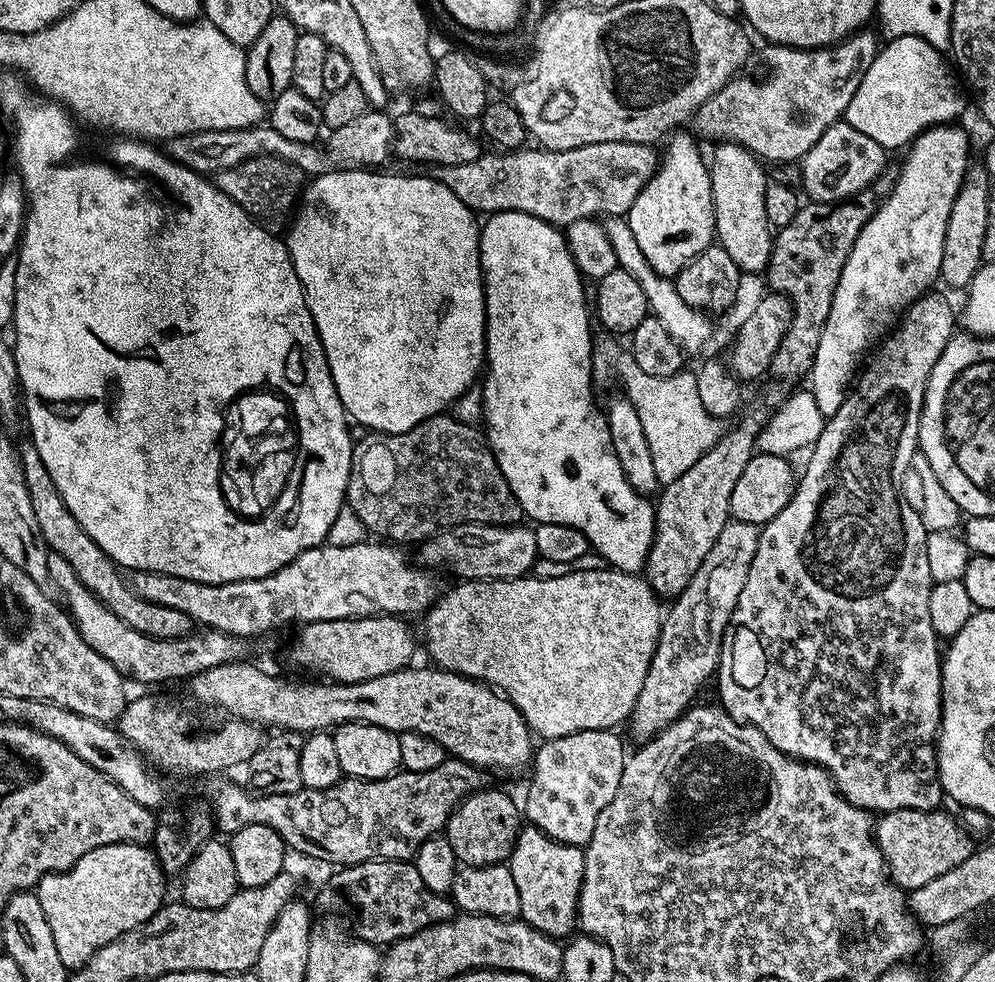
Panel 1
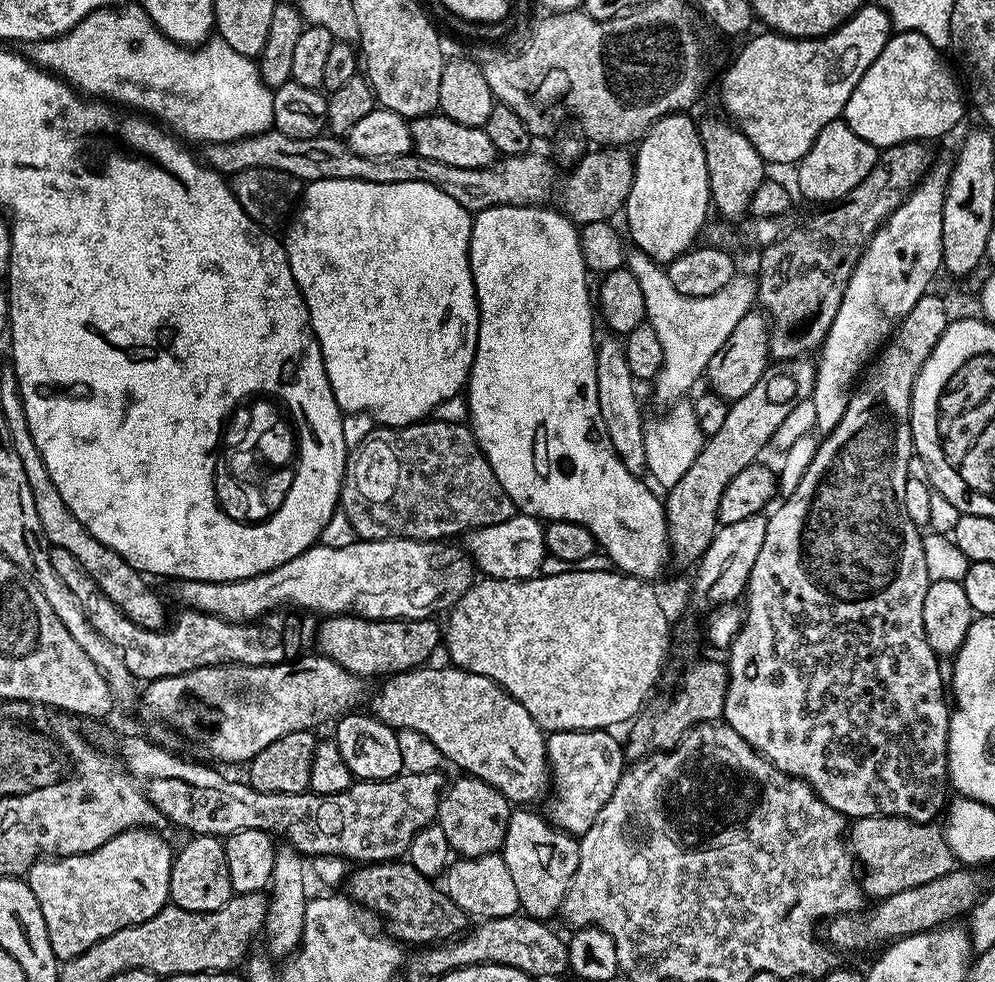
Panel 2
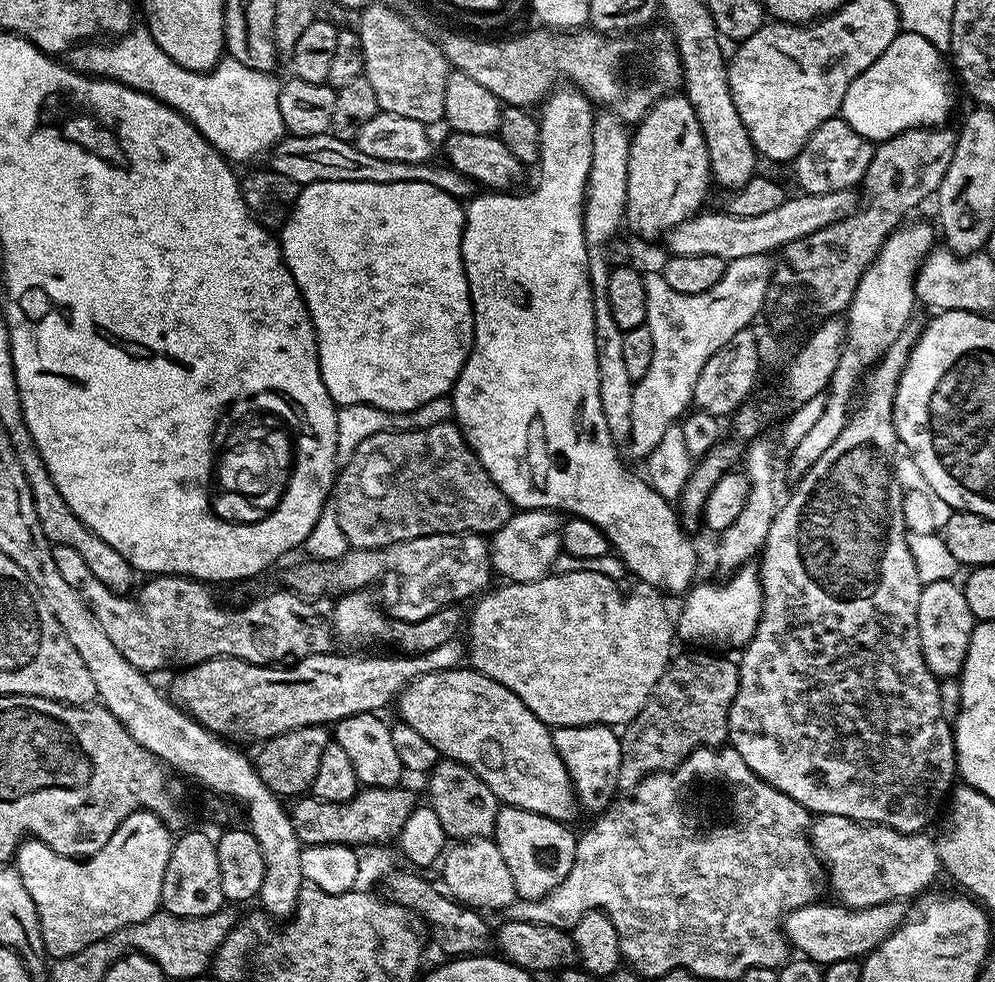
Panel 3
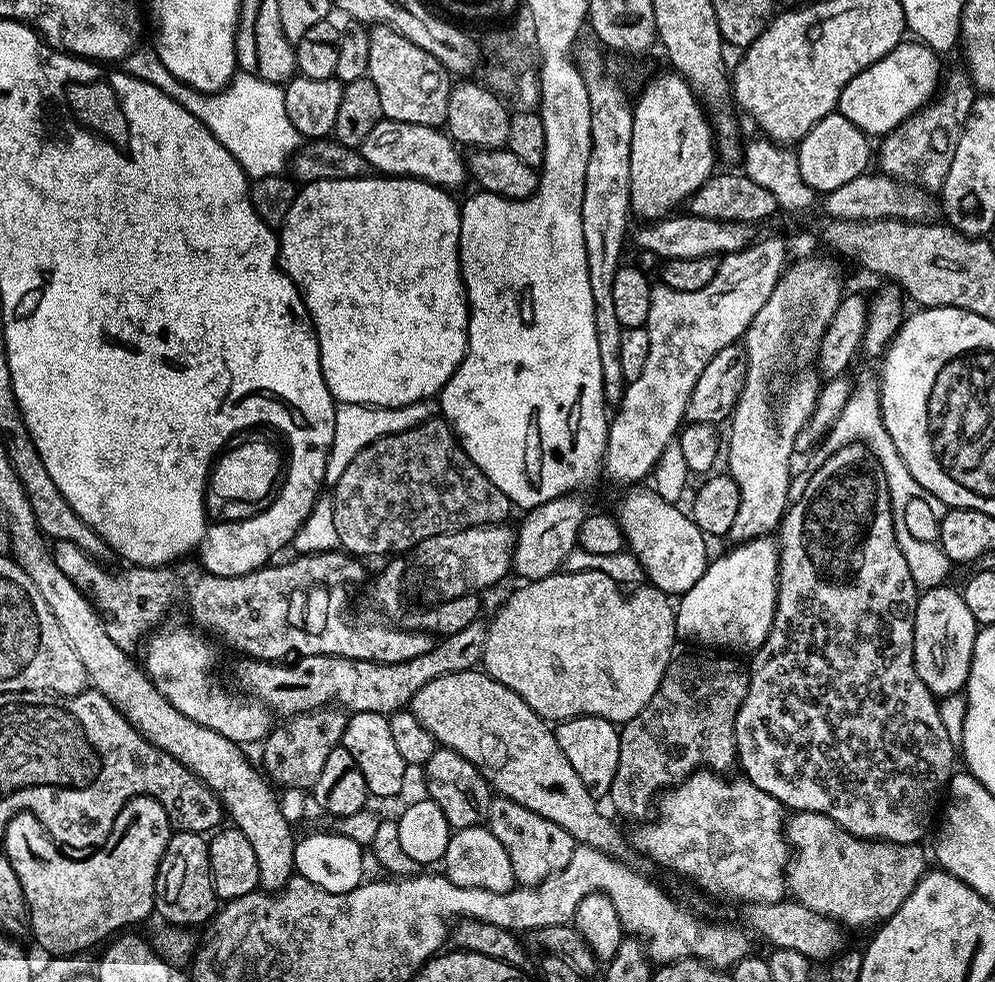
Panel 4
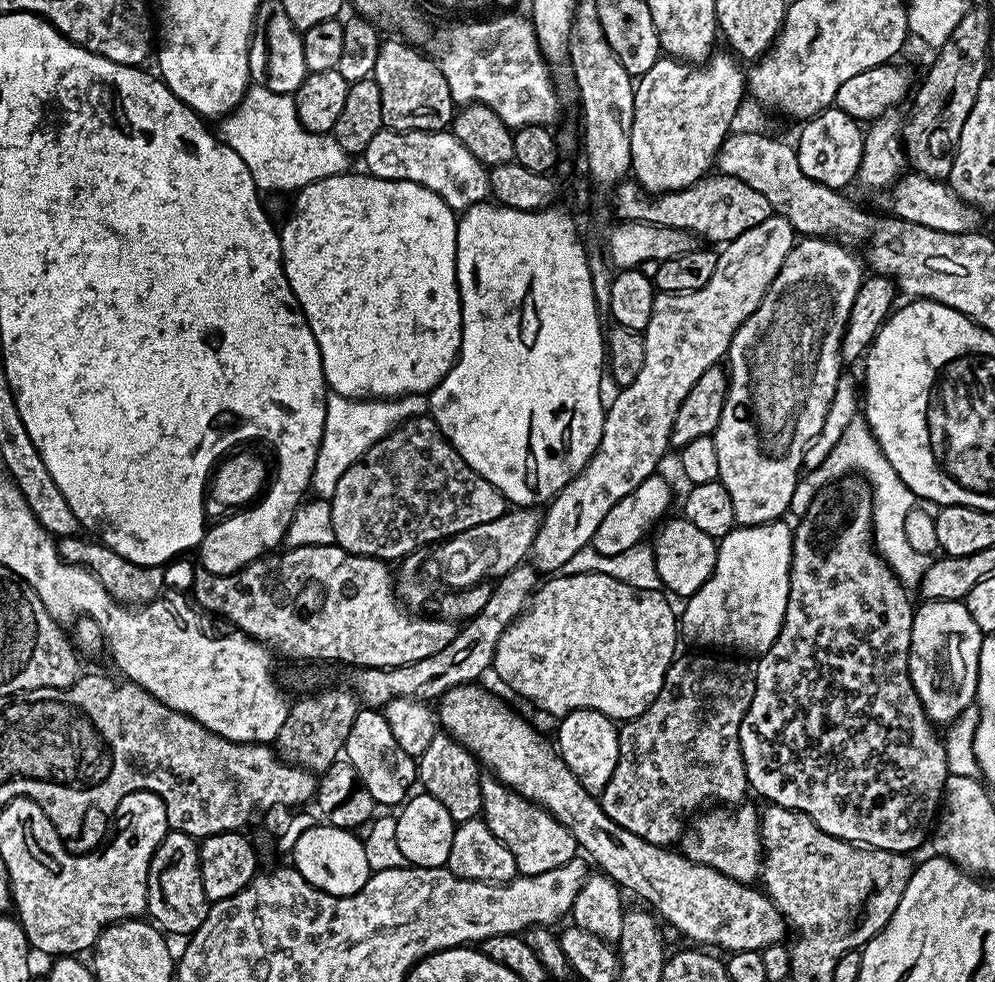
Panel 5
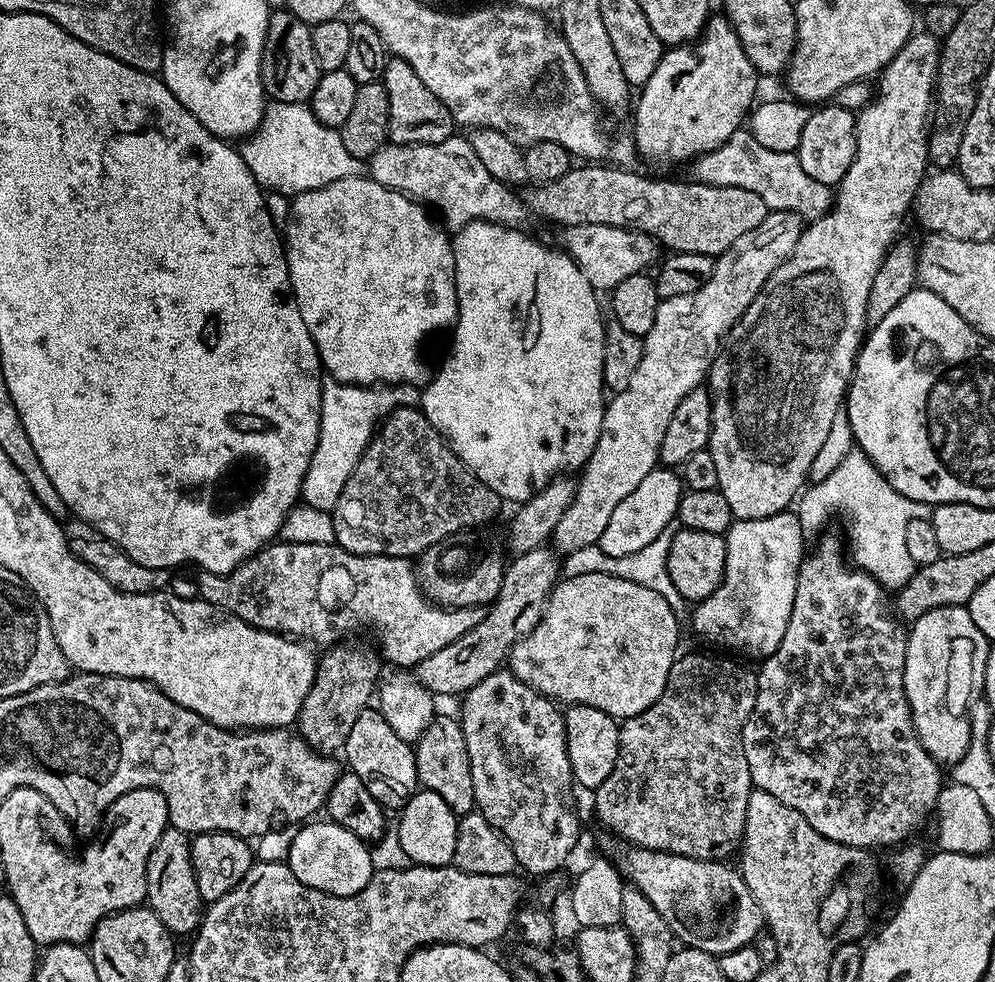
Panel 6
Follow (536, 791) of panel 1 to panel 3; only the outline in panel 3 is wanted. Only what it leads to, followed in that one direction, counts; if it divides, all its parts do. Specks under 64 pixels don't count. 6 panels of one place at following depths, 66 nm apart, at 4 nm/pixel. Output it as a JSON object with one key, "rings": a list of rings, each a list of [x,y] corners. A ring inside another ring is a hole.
{"rings":[[[583,724],[582,726],[566,726],[552,728],[552,741],[566,766],[572,779],[572,789],[576,791],[576,803],[591,814],[605,812],[609,804],[613,803],[618,789],[618,770],[620,769],[620,736],[607,724]]]}

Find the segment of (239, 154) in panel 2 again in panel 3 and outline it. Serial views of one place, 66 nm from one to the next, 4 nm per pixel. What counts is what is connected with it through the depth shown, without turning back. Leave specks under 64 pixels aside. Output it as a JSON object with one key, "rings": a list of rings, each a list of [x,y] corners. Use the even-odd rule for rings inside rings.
{"rings":[[[331,134],[323,136],[285,135],[284,139],[272,149],[266,160],[267,167],[278,174],[286,174],[300,185],[314,182],[426,182],[430,186],[438,186],[446,194],[455,196],[464,202],[473,195],[474,185],[470,178],[461,172],[455,172],[443,163],[425,162],[411,164],[410,162],[386,162],[386,158],[374,158],[371,154],[362,154],[355,143],[343,140]]]}

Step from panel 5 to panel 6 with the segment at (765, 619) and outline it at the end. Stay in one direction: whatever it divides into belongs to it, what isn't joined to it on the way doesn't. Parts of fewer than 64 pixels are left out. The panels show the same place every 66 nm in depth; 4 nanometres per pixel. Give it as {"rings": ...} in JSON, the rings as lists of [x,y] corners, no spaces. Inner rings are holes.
{"rings":[[[785,510],[778,514],[770,514],[770,518],[762,518],[761,520],[736,520],[728,528],[724,536],[724,544],[726,546],[726,566],[724,567],[724,580],[716,587],[714,594],[710,594],[705,600],[699,601],[695,605],[696,608],[692,612],[692,628],[705,640],[708,644],[713,644],[713,649],[728,650],[724,648],[733,648],[736,652],[745,652],[748,656],[753,656],[756,662],[763,661],[770,654],[774,654],[774,650],[778,650],[778,642],[782,642],[782,634],[786,634],[786,626],[790,622],[790,610],[794,606],[794,590],[798,586],[798,570],[800,564],[806,555],[806,537],[802,526],[800,525],[799,515],[795,511]]]}

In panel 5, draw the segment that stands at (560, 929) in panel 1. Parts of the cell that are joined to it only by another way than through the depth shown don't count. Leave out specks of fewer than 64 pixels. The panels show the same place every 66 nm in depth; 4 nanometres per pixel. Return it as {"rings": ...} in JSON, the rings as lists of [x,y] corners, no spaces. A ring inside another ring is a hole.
{"rings":[[[488,774],[481,779],[482,819],[484,824],[514,854],[516,871],[522,876],[546,874],[546,870],[554,870],[577,855],[576,840],[545,808],[540,808],[531,800],[518,794],[513,788],[507,788],[495,776]]]}

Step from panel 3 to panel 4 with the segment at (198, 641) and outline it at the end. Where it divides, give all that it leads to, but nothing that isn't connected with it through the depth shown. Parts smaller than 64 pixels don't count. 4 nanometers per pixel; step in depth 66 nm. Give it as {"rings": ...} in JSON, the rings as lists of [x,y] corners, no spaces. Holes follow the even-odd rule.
{"rings":[[[58,540],[51,545],[51,549],[54,566],[58,566],[58,570],[62,570],[62,574],[66,574],[66,578],[70,578],[70,582],[74,582],[74,586],[78,586],[78,590],[96,605],[97,612],[104,617],[106,634],[110,634],[110,639],[129,654],[135,653],[136,647],[136,651],[141,647],[149,633],[161,627],[165,619],[163,616],[167,614],[168,607],[172,604],[172,595],[179,584],[184,587],[184,596],[188,599],[188,612],[193,620],[191,623],[209,637],[220,636],[222,643],[237,648],[244,652],[240,654],[254,660],[284,662],[289,658],[302,656],[341,656],[362,662],[397,664],[410,662],[410,658],[426,654],[434,643],[433,637],[426,632],[401,630],[388,622],[367,624],[364,620],[348,616],[348,588],[356,588],[363,582],[364,568],[357,557],[343,550],[319,552],[309,556],[296,554],[293,555],[293,560],[288,560],[285,564],[272,562],[241,576],[223,576],[208,572],[202,566],[195,566],[179,580],[168,566],[124,566],[121,572],[115,572],[97,557],[86,554],[82,546],[74,546],[74,542]]]}

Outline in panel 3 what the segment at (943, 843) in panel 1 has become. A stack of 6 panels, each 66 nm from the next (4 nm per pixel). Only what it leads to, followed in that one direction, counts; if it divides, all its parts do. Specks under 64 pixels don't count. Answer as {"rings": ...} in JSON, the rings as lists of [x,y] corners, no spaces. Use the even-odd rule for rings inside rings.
{"rings":[[[817,815],[810,824],[810,843],[826,869],[827,887],[828,884],[832,887],[836,895],[833,897],[846,908],[869,908],[891,900],[904,900],[908,896],[919,897],[935,885],[932,883],[936,875],[942,872],[937,841],[924,832],[899,832],[881,824],[862,824],[841,816]]]}

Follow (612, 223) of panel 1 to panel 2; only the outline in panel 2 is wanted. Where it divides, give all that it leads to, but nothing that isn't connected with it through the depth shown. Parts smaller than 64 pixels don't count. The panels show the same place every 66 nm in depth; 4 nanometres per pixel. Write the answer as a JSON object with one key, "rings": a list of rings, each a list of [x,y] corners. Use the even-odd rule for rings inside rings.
{"rings":[[[629,247],[626,252],[626,267],[634,278],[638,278],[638,286],[642,289],[642,298],[646,298],[646,322],[658,334],[658,340],[662,342],[662,366],[658,370],[654,381],[656,387],[656,400],[663,406],[671,406],[684,396],[707,373],[710,358],[722,350],[726,338],[730,338],[730,330],[742,322],[742,318],[748,312],[753,311],[754,301],[758,296],[758,284],[744,274],[738,274],[718,294],[710,294],[706,298],[694,298],[686,294],[678,294],[674,285],[670,283],[667,271],[661,265],[652,260],[641,248]]]}

